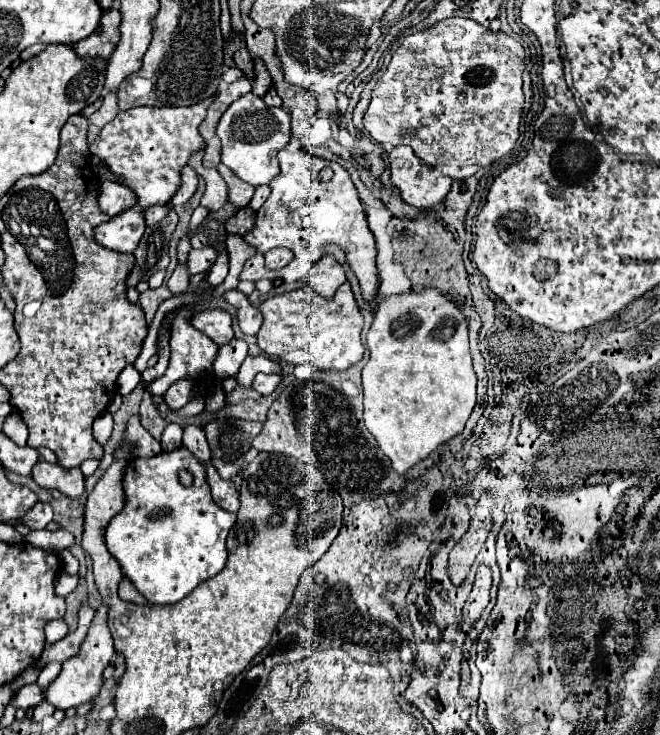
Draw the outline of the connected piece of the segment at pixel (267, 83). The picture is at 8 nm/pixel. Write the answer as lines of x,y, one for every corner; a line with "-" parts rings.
255,59
255,79
253,79
253,95
263,97
271,87
271,75
265,71
263,61

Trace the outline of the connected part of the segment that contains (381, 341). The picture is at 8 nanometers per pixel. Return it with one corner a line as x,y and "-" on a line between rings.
435,287
387,295
377,303
373,323
367,333
367,345
369,361
363,367
365,425
375,435
381,451
391,459
393,469
397,473
405,473
441,443
461,433
469,413
475,407
477,377
469,351
467,319
459,305

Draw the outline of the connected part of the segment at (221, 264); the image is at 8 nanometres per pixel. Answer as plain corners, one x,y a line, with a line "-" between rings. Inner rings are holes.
219,255
219,259
217,259
217,263
209,269
209,275
207,275
207,281
211,283
211,285
219,285
225,277
227,277
227,273
229,273
229,257
225,257
225,255

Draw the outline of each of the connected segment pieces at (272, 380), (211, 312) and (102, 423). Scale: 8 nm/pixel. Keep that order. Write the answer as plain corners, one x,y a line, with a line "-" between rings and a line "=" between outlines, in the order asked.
257,373
253,379
253,389
261,395
269,395
281,383
281,375
277,373
=
205,309
191,317
191,323
211,337
217,345
227,345
233,339
231,315
223,309
=
111,413
99,415
99,417
95,419
95,423
93,423
93,435
95,435
95,439
97,439
101,445
105,445
107,437
111,435
111,429
113,429
113,415
111,415

